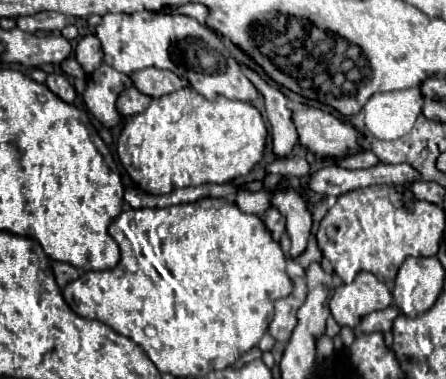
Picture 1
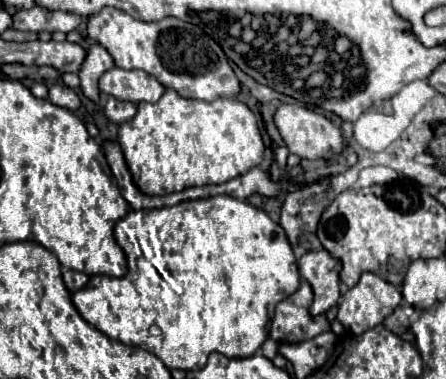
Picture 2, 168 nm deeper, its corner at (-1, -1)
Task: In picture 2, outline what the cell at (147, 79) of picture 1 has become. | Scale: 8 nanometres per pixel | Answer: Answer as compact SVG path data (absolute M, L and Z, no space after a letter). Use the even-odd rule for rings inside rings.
M113 67L111 71L105 71L99 79L99 89L105 95L113 95L119 101L131 101L131 103L157 103L159 97L167 91L165 85L161 85L153 75L147 75L139 69L119 69Z

